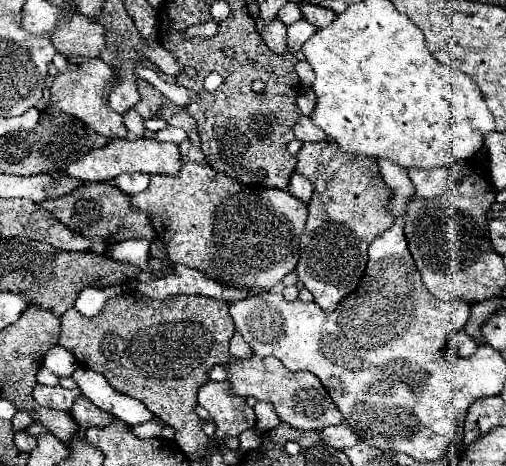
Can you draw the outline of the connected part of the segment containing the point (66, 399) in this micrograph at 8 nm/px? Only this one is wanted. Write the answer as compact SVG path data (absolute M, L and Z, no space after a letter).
M36 386L34 388L34 400L38 404L58 404L60 408L70 408L76 400L76 396L80 394L78 388L74 390L66 390L62 386Z

